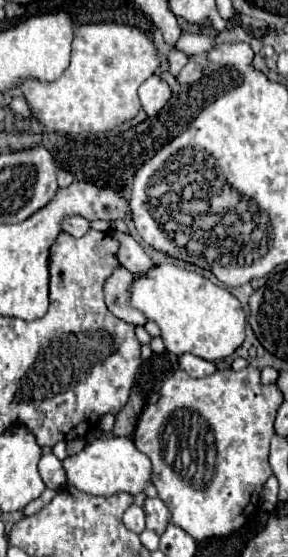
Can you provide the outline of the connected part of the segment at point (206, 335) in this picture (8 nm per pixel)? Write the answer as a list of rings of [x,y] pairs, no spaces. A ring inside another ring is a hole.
[[[161,264],[137,276],[131,288],[131,306],[157,322],[165,348],[177,356],[189,352],[217,362],[231,356],[245,340],[245,312],[239,300],[229,290],[175,264]]]

